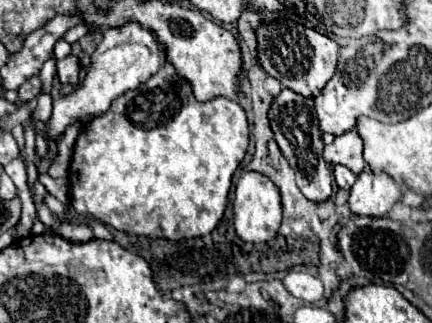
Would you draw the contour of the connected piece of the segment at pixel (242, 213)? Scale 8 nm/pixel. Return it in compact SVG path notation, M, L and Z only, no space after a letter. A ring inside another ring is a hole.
M246 171L238 185L234 197L234 227L242 241L248 243L264 243L276 237L282 223L282 199L276 185L256 171Z

